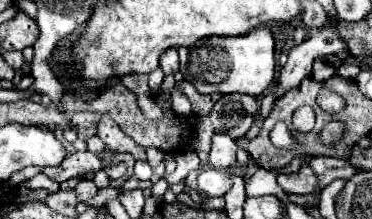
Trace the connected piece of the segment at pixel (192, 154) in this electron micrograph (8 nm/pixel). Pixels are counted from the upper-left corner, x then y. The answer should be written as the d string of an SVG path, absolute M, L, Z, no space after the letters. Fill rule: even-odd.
M187 150L176 154L177 167L173 173L169 175L169 185L177 184L185 179L187 175L199 168L200 159L195 151Z

